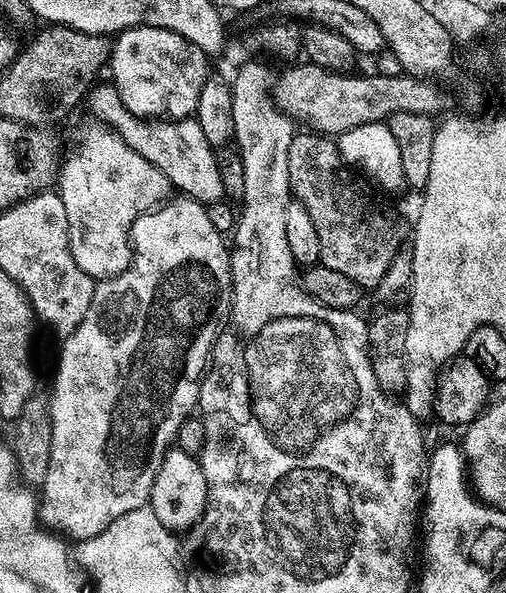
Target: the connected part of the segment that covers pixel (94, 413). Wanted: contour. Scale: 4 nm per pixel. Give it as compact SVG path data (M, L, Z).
M189 197L174 198L163 202L161 205L155 207L153 211L145 211L143 215L138 215L136 217L136 221L130 230L132 262L129 269L121 271L119 275L112 275L103 278L101 282L95 286L94 292L92 293L92 301L88 305L88 313L84 313L84 321L80 321L80 325L73 331L73 333L65 336L65 338L61 340L62 352L58 355L58 368L54 371L54 392L52 392L51 395L48 395L48 406L50 408L50 456L48 457L48 477L44 477L44 485L40 489L40 502L37 504L36 514L43 528L49 529L54 533L61 533L63 536L71 535L71 537L74 538L74 541L96 537L98 533L104 529L108 529L108 525L113 523L116 518L124 517L124 513L132 513L132 509L140 509L149 504L150 494L152 493L152 481L156 481L156 473L160 469L160 465L164 461L167 451L175 446L174 438L177 437L178 430L182 427L182 422L184 422L190 414L195 414L198 405L198 386L201 385L202 377L206 374L206 369L210 362L210 355L214 351L216 341L220 337L220 333L226 328L226 320L230 318L230 253L227 240L226 243L222 240L225 239L223 232L219 231L217 227L212 225L212 221L206 212L206 207L199 203L198 200Z

